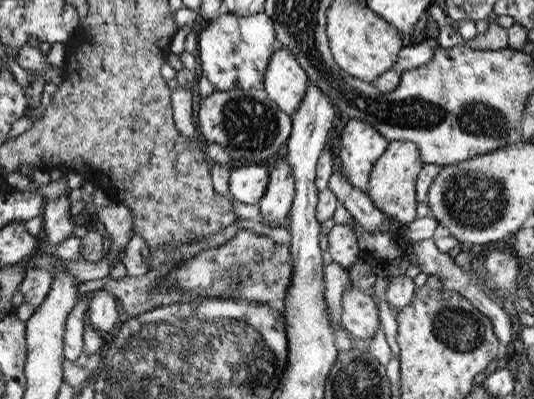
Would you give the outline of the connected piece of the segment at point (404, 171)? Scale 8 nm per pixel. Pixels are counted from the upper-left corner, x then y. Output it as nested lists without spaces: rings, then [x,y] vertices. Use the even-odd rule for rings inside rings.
[[[393,141],[383,154],[381,162],[373,166],[370,188],[367,195],[374,206],[385,216],[393,216],[403,225],[413,222],[415,218],[415,180],[419,178],[423,162],[419,160],[419,148],[409,141]]]

